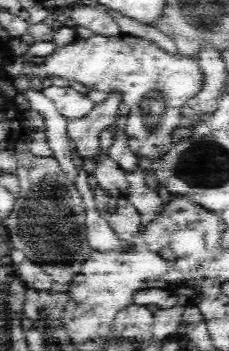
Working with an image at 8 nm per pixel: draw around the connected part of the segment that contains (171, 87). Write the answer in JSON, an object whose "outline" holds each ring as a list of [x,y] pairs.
{"outline":[[[93,35],[93,37],[79,37],[71,45],[55,47],[41,65],[29,65],[27,73],[21,77],[29,79],[31,83],[47,83],[53,85],[55,79],[67,83],[79,83],[89,91],[101,93],[117,93],[121,103],[129,109],[129,121],[125,125],[125,133],[129,137],[131,151],[145,159],[161,157],[171,141],[171,131],[179,127],[181,107],[199,95],[205,87],[203,67],[199,65],[197,55],[183,55],[183,53],[169,53],[153,41],[139,39],[133,35]]]}

